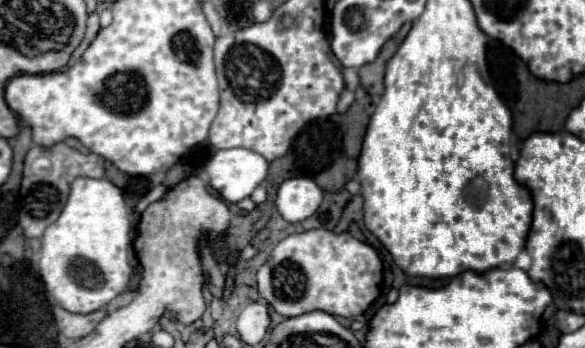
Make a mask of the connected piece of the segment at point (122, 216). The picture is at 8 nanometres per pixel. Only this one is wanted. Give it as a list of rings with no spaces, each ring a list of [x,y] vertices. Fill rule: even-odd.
[[[77,178],[71,184],[71,194],[61,216],[41,238],[41,278],[49,294],[67,312],[95,312],[127,288],[133,272],[127,260],[131,246],[131,218],[121,190],[107,178]]]

